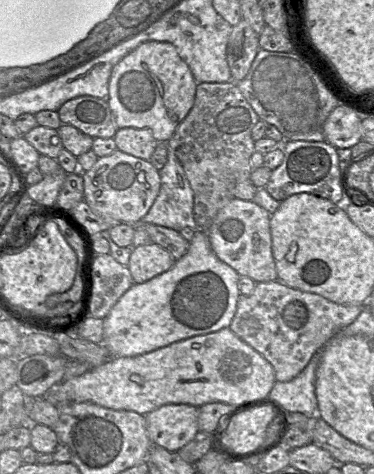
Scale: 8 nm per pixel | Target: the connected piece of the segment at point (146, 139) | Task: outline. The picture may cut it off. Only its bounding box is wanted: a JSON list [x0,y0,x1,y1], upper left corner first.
[113,128,159,160]

